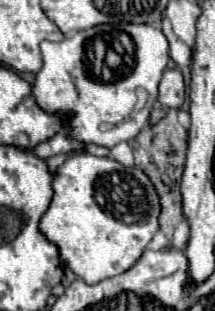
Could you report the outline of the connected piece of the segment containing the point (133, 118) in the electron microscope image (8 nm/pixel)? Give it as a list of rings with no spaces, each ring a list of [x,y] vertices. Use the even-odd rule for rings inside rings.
[[[122,23],[116,29],[128,33],[134,41],[134,67],[128,75],[116,81],[102,81],[94,77],[94,73],[90,71],[92,63],[88,55],[94,39],[102,37],[102,27],[92,27],[86,31],[78,31],[60,43],[42,41],[40,47],[44,67],[36,75],[36,83],[32,87],[36,101],[44,111],[58,111],[62,115],[74,111],[74,117],[64,123],[70,137],[76,137],[84,143],[96,143],[108,149],[120,141],[134,139],[148,123],[152,105],[158,97],[160,77],[168,65],[168,41],[158,27]]]

